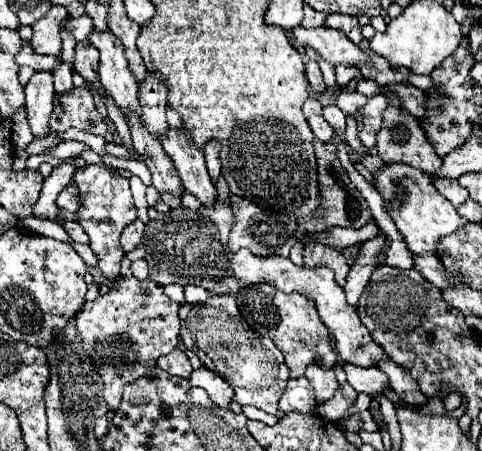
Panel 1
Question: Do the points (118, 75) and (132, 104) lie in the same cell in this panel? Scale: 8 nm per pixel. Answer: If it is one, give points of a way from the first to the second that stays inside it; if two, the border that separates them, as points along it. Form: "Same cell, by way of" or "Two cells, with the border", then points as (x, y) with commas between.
Same cell, by way of (125, 94)

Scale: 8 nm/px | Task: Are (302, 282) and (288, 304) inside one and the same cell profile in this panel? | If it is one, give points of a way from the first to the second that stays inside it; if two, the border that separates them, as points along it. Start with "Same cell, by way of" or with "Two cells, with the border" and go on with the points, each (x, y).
Two cells, with the border (235, 296), (244, 287), (258, 283), (267, 283), (287, 294), (298, 292), (307, 298), (312, 298), (320, 319), (326, 324), (331, 333), (339, 361)

